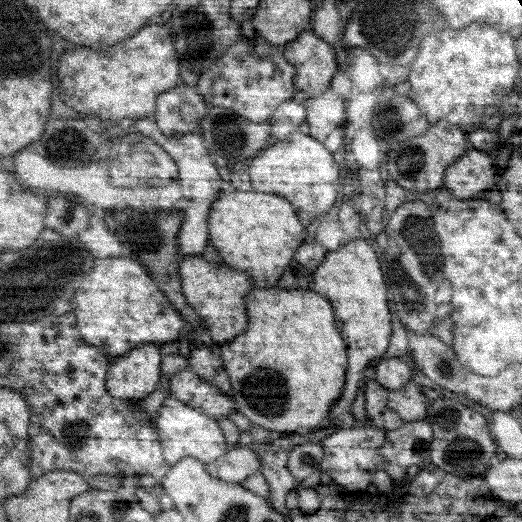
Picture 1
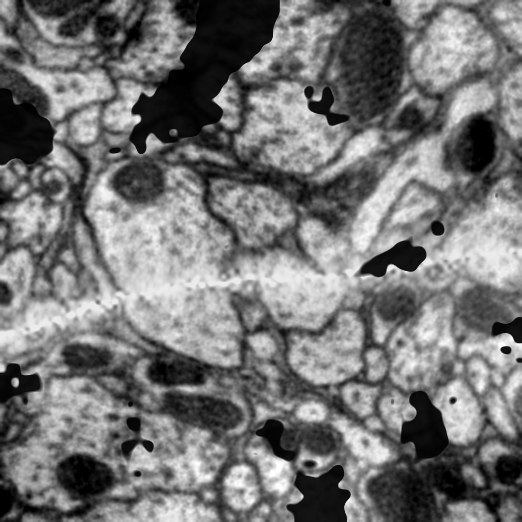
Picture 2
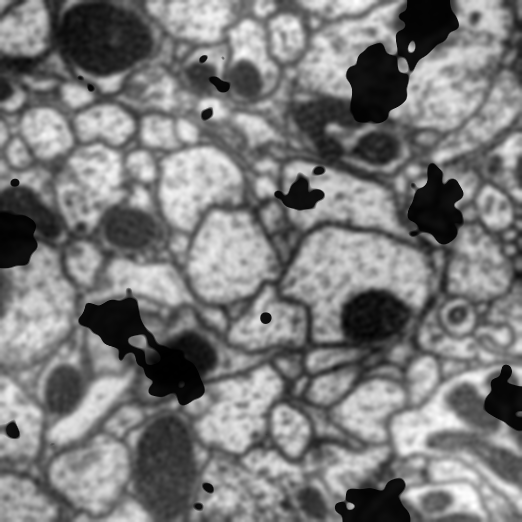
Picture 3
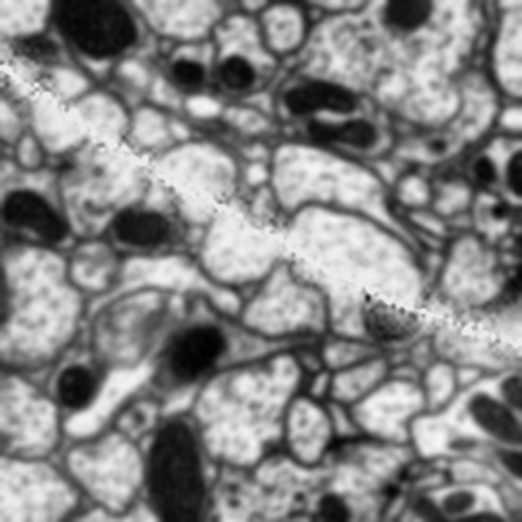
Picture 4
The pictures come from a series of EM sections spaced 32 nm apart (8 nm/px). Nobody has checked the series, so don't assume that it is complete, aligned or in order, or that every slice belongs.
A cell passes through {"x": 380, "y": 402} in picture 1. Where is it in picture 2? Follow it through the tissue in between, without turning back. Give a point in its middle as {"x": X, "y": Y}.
{"x": 65, "y": 282}

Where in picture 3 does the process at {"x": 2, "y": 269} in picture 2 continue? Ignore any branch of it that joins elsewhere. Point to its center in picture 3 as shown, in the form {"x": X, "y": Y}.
{"x": 496, "y": 211}

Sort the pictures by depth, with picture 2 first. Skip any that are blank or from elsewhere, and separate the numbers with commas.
2, 1, 4, 3

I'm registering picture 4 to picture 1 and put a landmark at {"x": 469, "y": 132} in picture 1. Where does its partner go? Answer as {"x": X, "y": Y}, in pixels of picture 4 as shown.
{"x": 240, "y": 8}

